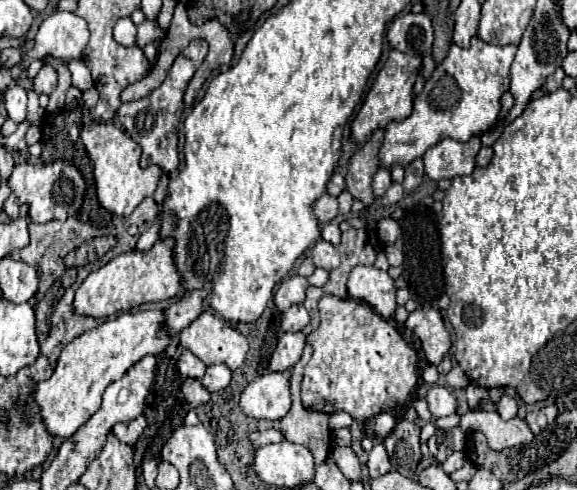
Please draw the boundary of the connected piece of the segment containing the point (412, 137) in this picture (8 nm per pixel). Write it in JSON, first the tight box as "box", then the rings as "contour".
{"box":[380,37,514,169],"contour":[[[474,37],[468,49],[452,45],[446,59],[426,79],[422,93],[414,97],[412,115],[404,121],[386,125],[386,139],[382,141],[380,167],[392,169],[396,165],[408,165],[422,157],[426,149],[438,145],[444,137],[456,141],[468,141],[474,135],[490,131],[498,123],[500,95],[510,85],[510,65],[514,61],[514,45],[490,45]]]}

